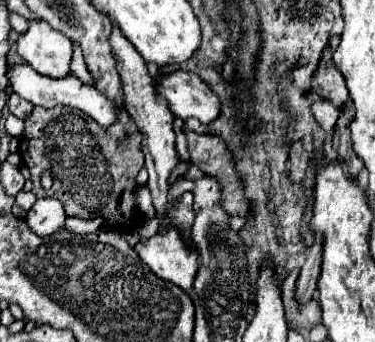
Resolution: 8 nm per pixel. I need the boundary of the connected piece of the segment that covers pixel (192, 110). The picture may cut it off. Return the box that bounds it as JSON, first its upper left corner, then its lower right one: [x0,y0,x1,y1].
[157,71,221,123]

